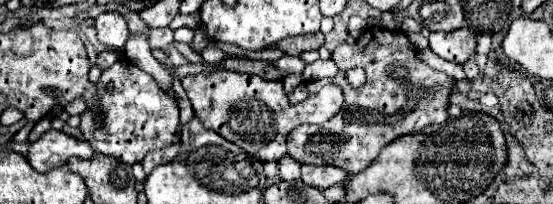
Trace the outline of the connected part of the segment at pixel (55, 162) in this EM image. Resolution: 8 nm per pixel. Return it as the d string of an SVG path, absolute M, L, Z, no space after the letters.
M51 128L45 134L41 134L37 142L31 144L27 160L35 170L47 172L51 168L63 166L71 156L91 158L93 154L93 148L85 140L77 140L61 130Z

